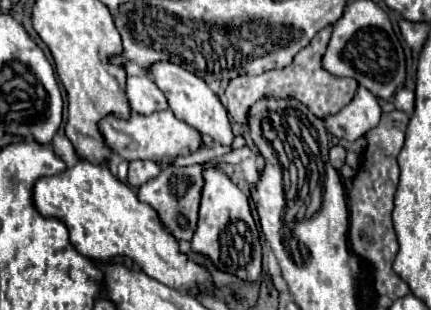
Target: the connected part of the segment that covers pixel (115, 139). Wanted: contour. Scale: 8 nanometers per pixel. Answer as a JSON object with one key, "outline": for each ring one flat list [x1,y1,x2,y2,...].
{"outline":[[170,109,154,111,150,115,138,115,136,111,132,111,128,119,122,119,122,117,116,117,110,113,100,119,98,129,104,137,104,143,126,161,150,159,160,165,170,165,178,155,194,153,202,145,200,133,194,127,190,127,188,123,176,119]]}

